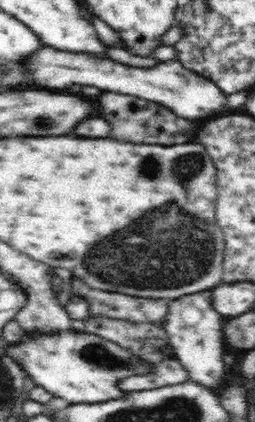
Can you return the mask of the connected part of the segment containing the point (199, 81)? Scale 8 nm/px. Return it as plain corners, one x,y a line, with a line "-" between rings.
44,45
30,55
27,64
30,82
50,90
70,88
72,84
78,86
88,84
100,90
118,92
118,94
138,97
142,101
158,103
172,110
176,116
188,120
200,120
206,116
214,116
214,114
221,116
230,112
225,109
227,95
214,82
187,70
178,60
160,62
154,68
132,68
132,66
118,64
116,59
112,62
112,58
104,60
90,53
66,52

